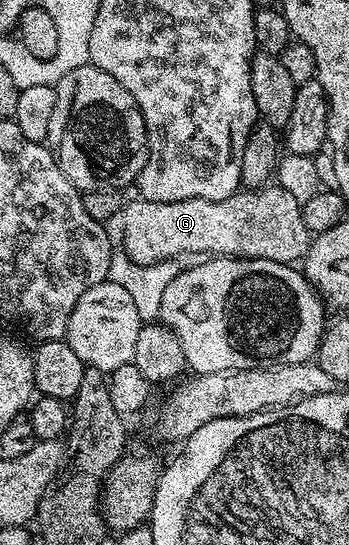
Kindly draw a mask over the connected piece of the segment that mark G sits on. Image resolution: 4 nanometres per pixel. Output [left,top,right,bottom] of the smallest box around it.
[120,185,312,264]

